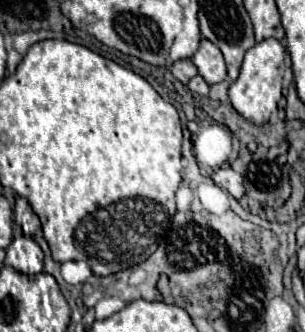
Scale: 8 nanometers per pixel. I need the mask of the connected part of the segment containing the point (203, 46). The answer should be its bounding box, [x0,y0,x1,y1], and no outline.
[191,39,227,85]

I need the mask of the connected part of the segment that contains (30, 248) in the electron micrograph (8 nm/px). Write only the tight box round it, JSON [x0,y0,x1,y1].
[5,237,43,275]

